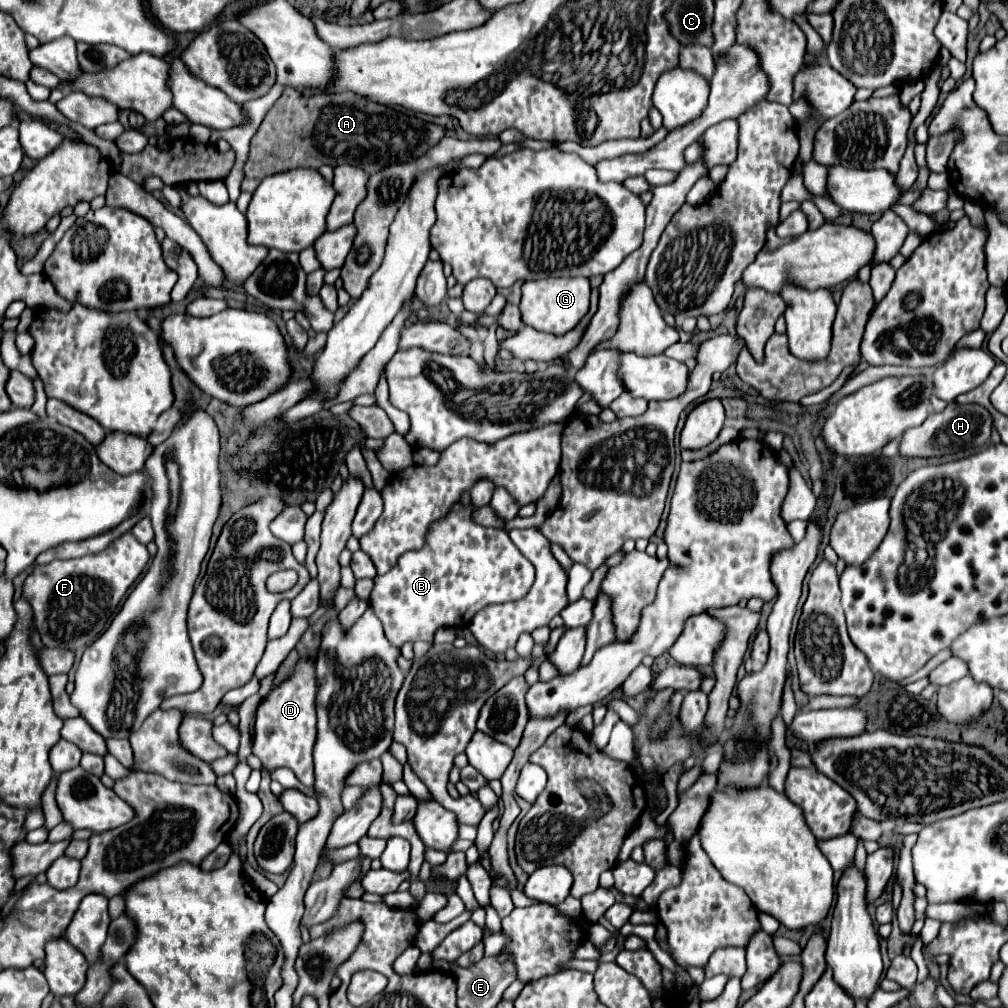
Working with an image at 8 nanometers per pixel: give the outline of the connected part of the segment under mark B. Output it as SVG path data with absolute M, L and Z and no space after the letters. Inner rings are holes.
M456 502L444 518L430 524L426 532L426 542L420 550L406 552L386 576L374 578L374 588L370 592L368 604L380 618L384 634L392 646L402 648L402 644L418 640L432 644L438 628L466 628L472 622L474 614L482 608L498 602L518 600L520 596L528 594L528 588L534 580L532 564L520 554L520 550L514 546L504 530L484 528L476 524L472 520L474 510L476 508L472 504L464 506L462 502Z

